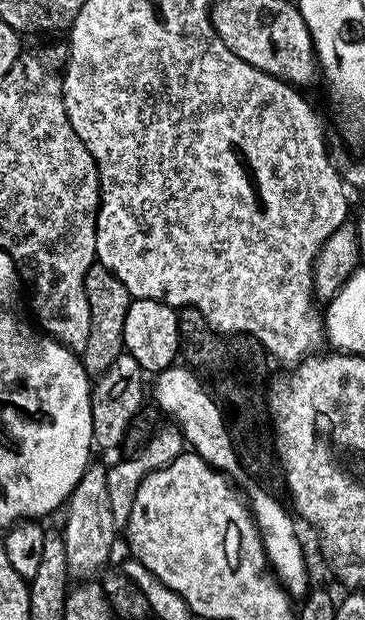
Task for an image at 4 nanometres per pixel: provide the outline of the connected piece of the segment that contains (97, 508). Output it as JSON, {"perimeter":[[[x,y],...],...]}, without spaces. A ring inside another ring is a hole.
{"perimeter":[[[88,465],[77,488],[73,488],[71,497],[65,503],[67,519],[64,520],[63,526],[61,525],[61,533],[65,540],[67,569],[72,575],[95,576],[95,573],[98,575],[108,565],[106,562],[110,560],[111,549],[115,546],[117,527],[113,512],[109,508],[108,467],[95,465]]]}

